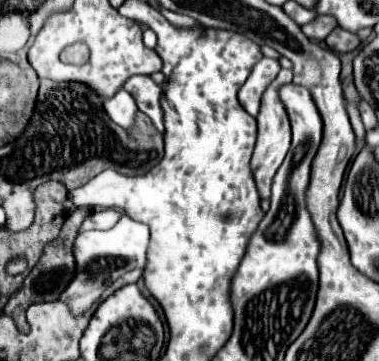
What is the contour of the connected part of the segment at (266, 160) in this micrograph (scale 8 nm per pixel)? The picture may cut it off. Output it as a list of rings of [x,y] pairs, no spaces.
[[[281,69],[279,71],[277,79],[269,85],[269,89],[263,95],[261,111],[257,115],[257,143],[255,143],[255,151],[253,151],[253,157],[251,157],[251,171],[253,171],[253,177],[255,177],[255,183],[257,183],[261,199],[269,199],[271,197],[271,181],[273,181],[273,177],[275,177],[279,165],[283,163],[283,159],[285,159],[285,155],[289,151],[289,145],[291,145],[289,117],[285,113],[283,103],[279,101],[279,95],[277,95],[277,89],[283,83],[291,83],[291,79],[293,79],[291,69]]]

